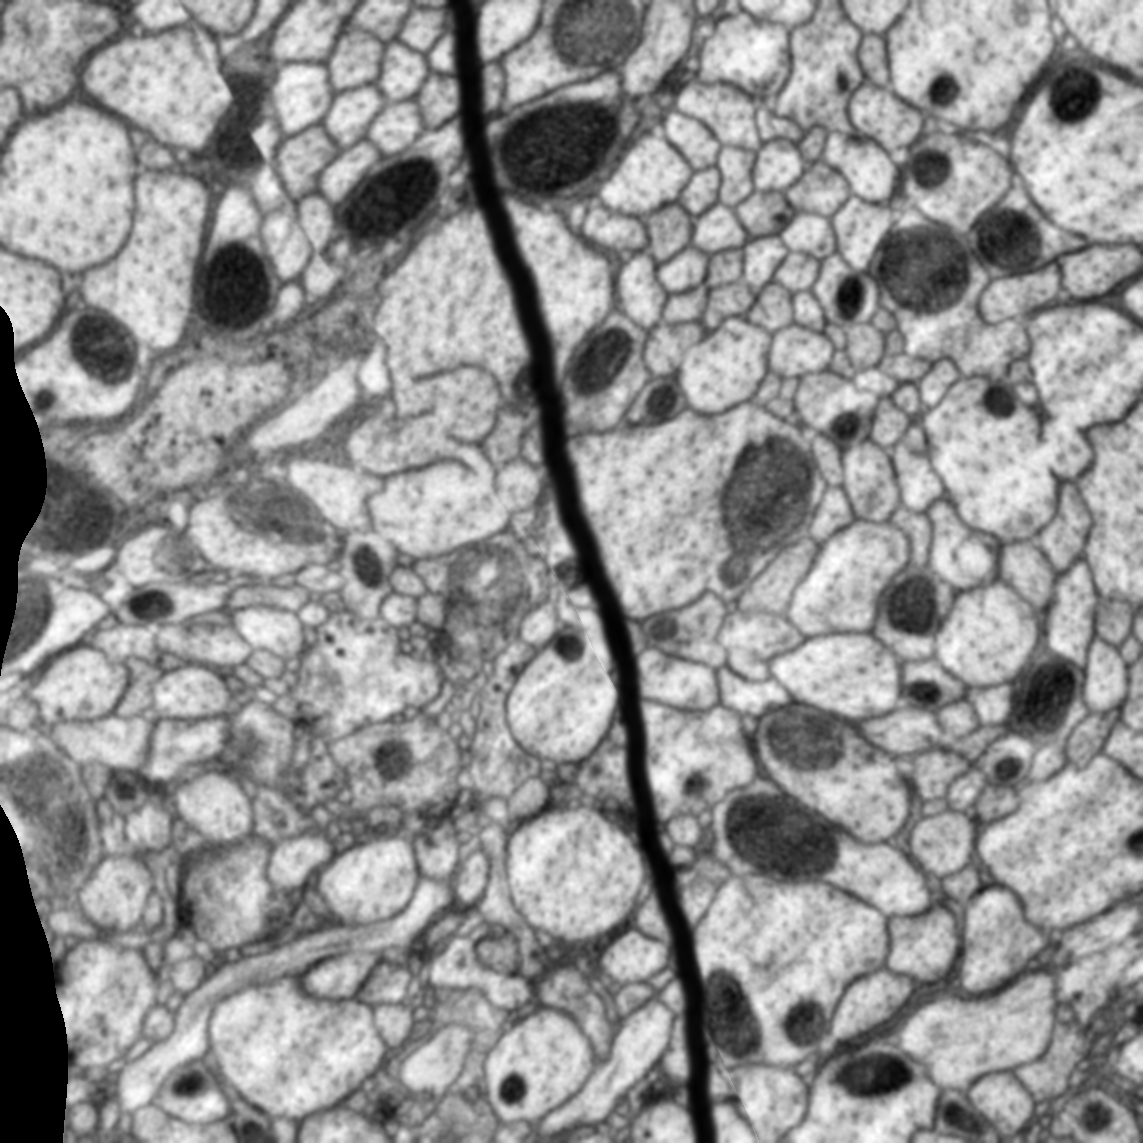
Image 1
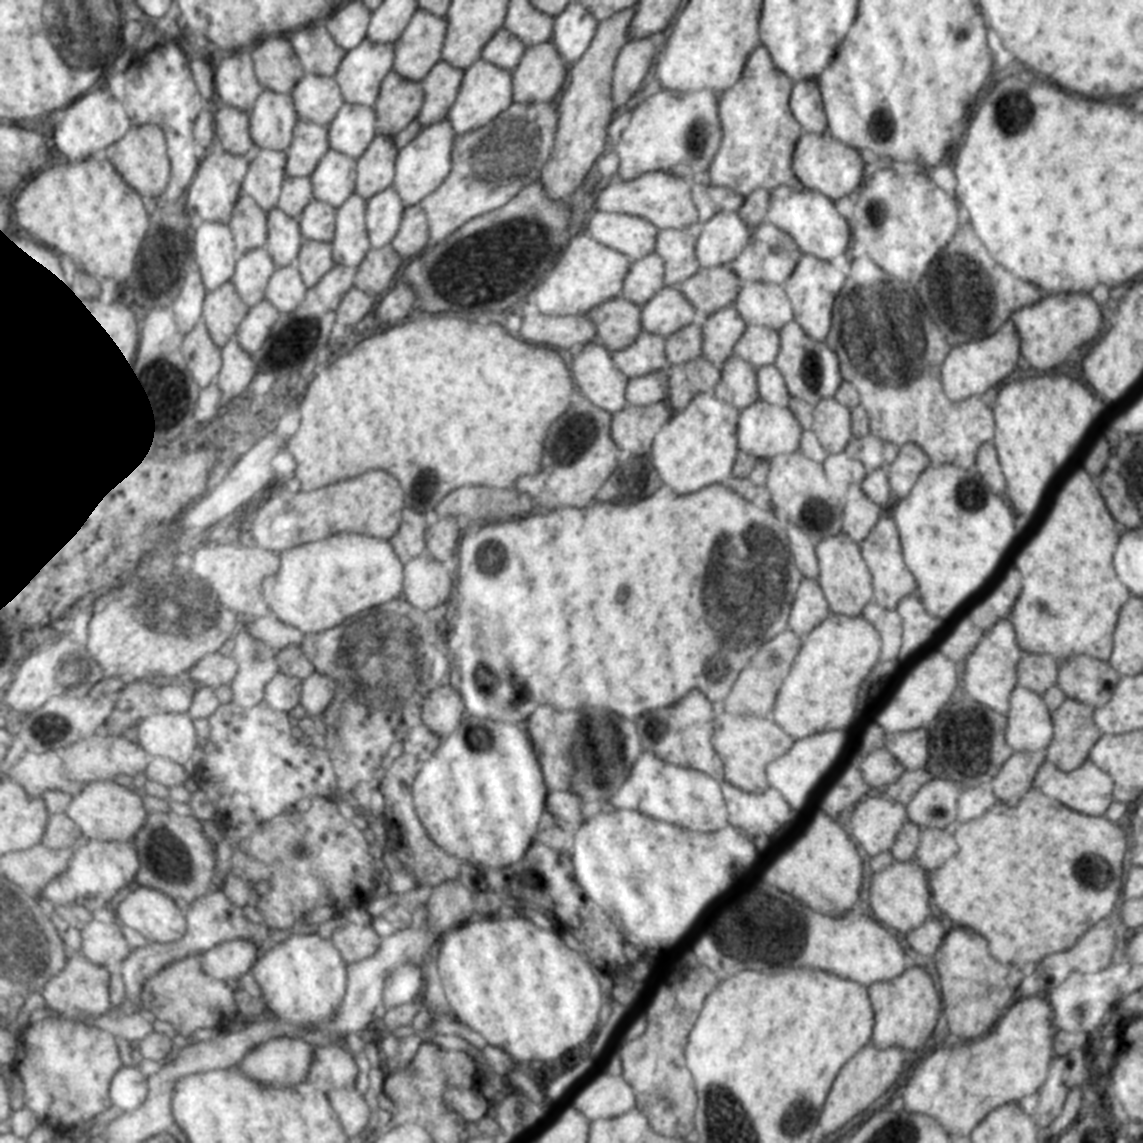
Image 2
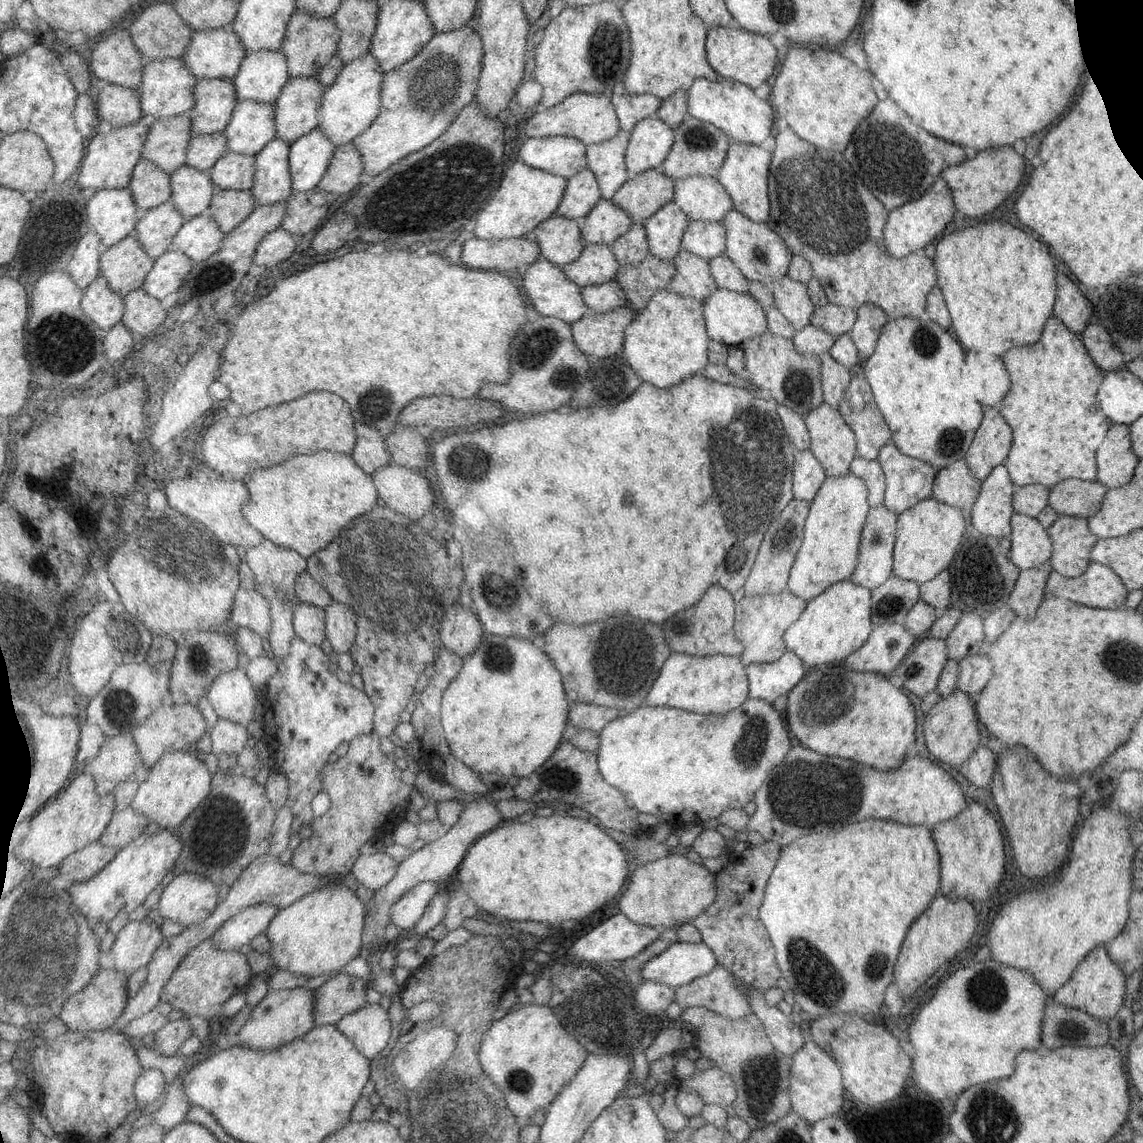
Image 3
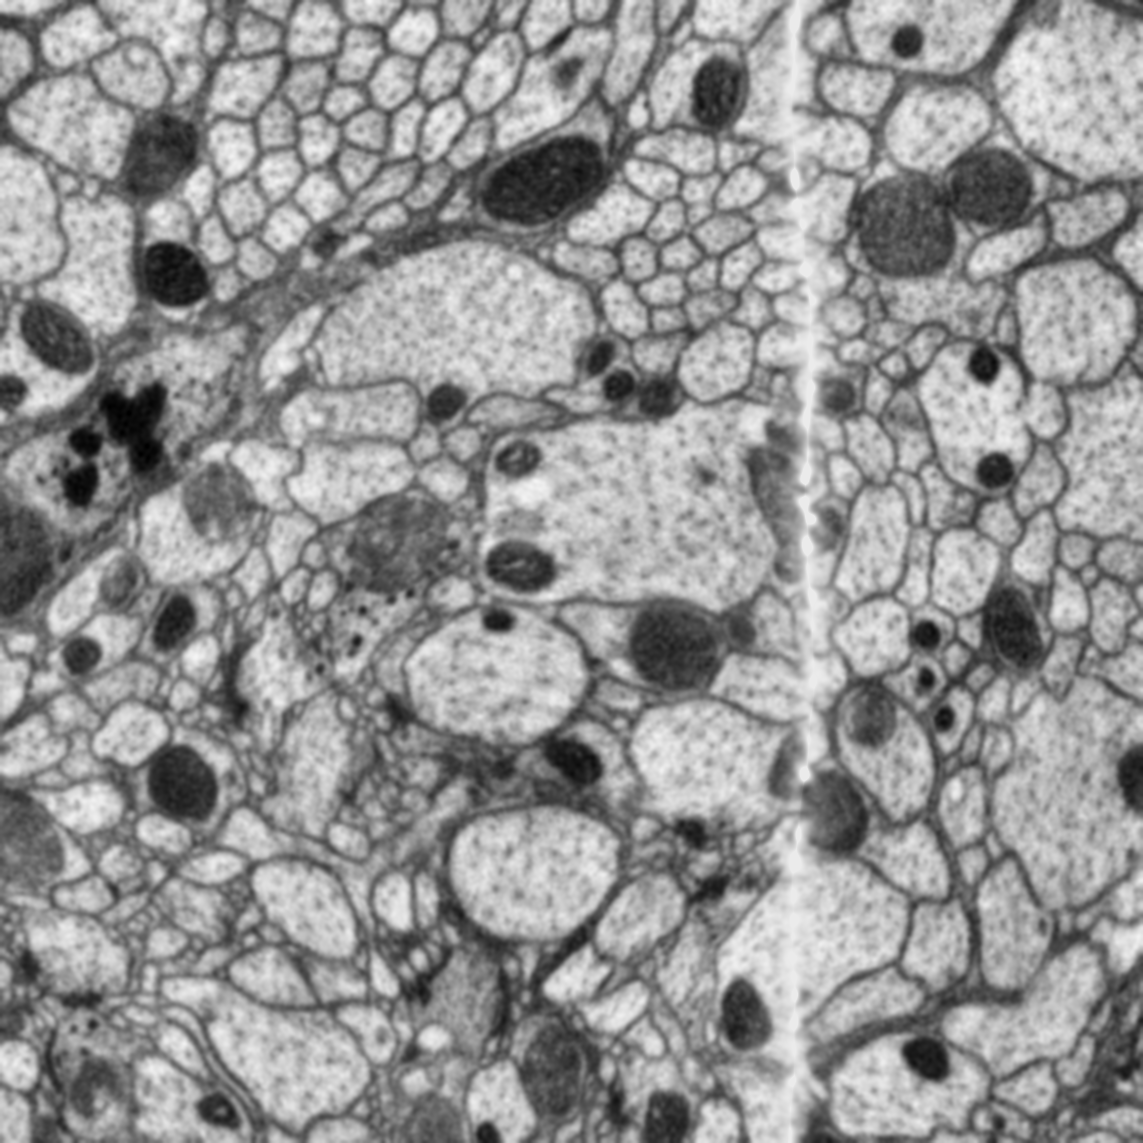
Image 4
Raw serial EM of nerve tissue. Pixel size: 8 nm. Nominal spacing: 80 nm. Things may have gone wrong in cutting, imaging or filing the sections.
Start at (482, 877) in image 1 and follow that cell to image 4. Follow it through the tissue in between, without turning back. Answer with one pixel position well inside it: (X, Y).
(393, 906)

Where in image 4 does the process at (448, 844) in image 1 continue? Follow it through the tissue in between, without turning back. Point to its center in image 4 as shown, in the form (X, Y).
(348, 841)

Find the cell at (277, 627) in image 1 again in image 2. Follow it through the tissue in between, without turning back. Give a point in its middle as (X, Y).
(169, 735)

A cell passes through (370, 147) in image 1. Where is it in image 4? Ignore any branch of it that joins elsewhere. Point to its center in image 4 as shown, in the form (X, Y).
(288, 226)

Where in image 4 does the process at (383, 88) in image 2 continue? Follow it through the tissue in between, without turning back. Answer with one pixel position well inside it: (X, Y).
(469, 3)

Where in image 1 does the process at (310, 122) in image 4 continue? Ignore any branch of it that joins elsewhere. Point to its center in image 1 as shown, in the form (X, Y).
(407, 69)

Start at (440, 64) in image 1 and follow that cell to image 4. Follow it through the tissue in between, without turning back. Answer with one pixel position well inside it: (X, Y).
(367, 131)

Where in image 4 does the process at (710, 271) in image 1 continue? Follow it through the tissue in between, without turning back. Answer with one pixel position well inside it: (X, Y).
(703, 278)

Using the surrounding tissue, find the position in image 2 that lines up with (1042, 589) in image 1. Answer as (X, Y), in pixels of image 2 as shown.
(960, 641)

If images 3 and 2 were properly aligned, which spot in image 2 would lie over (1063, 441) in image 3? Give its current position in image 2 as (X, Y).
(1081, 609)

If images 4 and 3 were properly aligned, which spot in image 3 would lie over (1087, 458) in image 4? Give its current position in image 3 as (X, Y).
(1035, 416)

